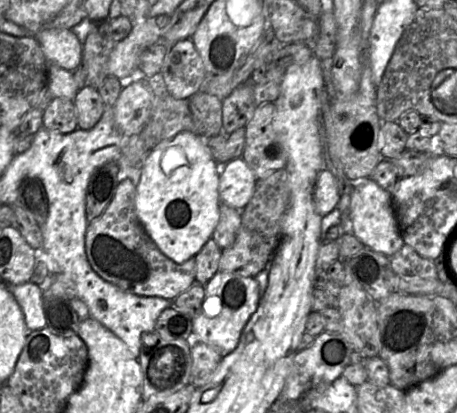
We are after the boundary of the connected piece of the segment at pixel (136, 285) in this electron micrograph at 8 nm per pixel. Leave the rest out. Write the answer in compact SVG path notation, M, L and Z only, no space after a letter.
M129 177L119 181L115 194L100 216L88 222L85 251L92 269L104 280L133 294L174 300L195 281L195 258L176 263L158 248L135 210L136 185Z

